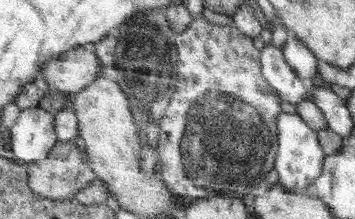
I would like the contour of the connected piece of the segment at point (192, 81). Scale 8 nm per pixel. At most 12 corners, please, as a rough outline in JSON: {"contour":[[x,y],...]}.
{"contour":[[177,35],[157,174],[188,202],[254,196],[280,97],[252,38]]}

